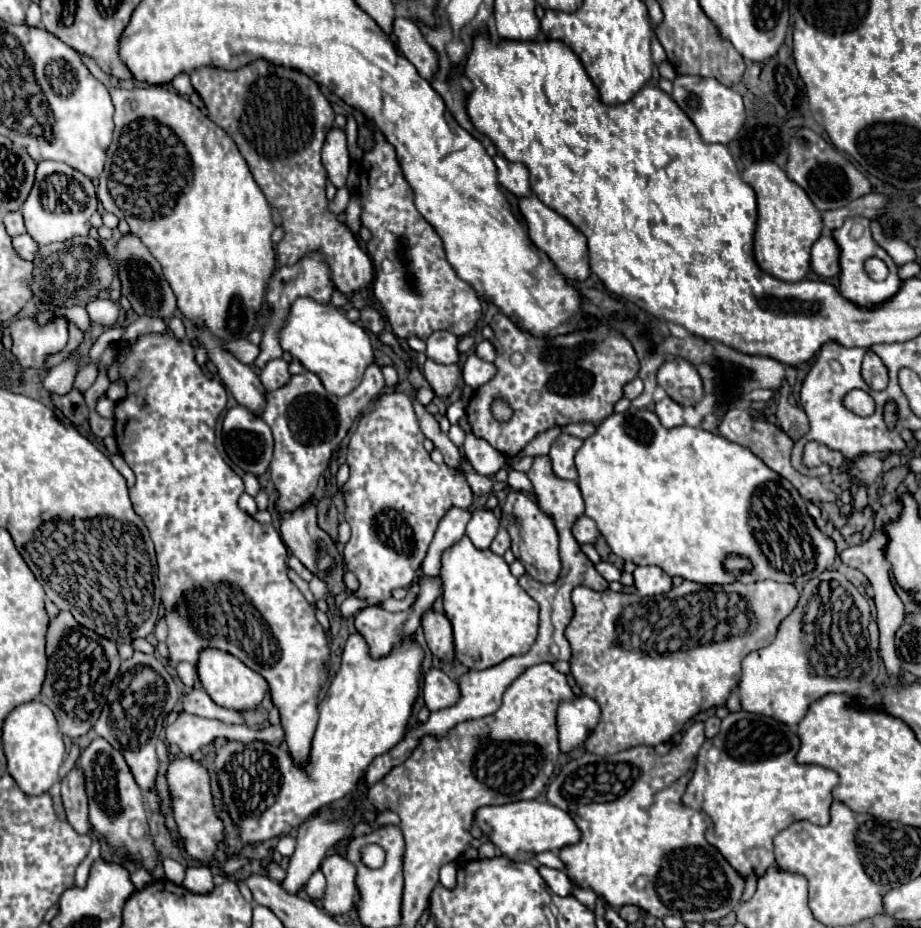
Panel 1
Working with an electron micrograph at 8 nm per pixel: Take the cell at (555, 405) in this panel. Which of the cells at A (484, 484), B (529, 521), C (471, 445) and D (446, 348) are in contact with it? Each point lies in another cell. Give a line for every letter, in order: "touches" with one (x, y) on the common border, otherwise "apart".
A: apart
B: apart
C: touches (489, 443)
D: apart

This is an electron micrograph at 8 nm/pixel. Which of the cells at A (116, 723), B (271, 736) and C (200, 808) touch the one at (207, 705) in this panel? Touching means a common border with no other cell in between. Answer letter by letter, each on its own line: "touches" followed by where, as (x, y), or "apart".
A: touches (180, 698)
B: touches (211, 718)
C: apart

